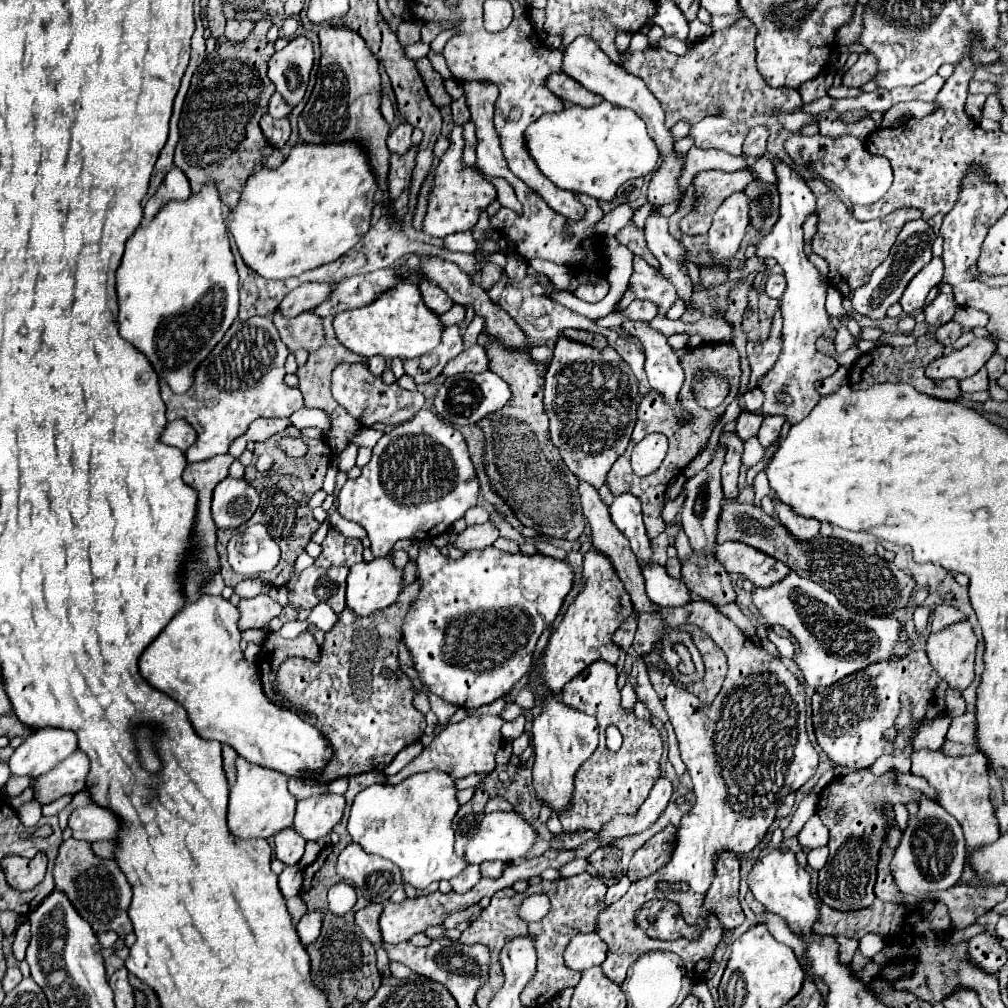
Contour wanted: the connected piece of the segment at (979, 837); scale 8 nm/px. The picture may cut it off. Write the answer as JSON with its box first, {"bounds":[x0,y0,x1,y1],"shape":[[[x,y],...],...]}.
{"bounds":[912,750,1000,854],"shape":[[[920,750],[912,754],[912,774],[924,776],[938,790],[938,804],[942,804],[942,808],[946,808],[946,812],[950,812],[964,830],[968,854],[998,840],[1000,832],[998,822],[994,818],[994,808],[990,802],[990,784],[988,784],[990,766],[982,752],[954,758],[946,756],[942,750],[936,752]]]}

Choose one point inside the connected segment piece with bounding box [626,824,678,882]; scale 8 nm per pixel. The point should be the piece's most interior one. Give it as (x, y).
(656, 853)

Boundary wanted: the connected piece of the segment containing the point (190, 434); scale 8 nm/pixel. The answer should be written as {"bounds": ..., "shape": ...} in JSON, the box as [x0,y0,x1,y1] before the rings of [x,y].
{"bounds":[162,420,198,452],"shape":[[[176,420],[176,422],[170,422],[162,434],[162,442],[168,444],[168,446],[176,446],[180,448],[182,452],[186,448],[190,448],[194,442],[196,442],[198,434],[194,432],[194,428],[190,424],[186,424],[186,420]]]}

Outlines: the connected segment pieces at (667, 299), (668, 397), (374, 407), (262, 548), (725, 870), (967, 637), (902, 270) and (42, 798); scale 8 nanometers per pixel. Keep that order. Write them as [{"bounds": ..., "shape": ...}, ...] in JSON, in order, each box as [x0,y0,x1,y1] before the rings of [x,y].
[{"bounds":[628,256,676,318],"shape":[[[634,256],[634,272],[630,276],[628,290],[636,294],[636,300],[646,300],[656,304],[660,318],[668,314],[668,310],[676,300],[674,286],[658,272],[658,268],[650,266],[646,260],[638,256]]]},{"bounds":[622,320,692,426],"shape":[[[626,320],[622,324],[622,328],[630,334],[634,334],[636,338],[640,338],[642,346],[644,346],[644,354],[646,354],[646,374],[648,374],[648,380],[650,380],[650,388],[654,392],[660,392],[662,398],[664,398],[664,404],[670,406],[674,410],[674,414],[678,416],[678,422],[684,426],[684,424],[690,424],[692,420],[692,414],[682,406],[682,400],[680,400],[680,390],[682,390],[682,384],[684,384],[684,370],[682,370],[682,364],[680,364],[680,358],[672,352],[672,348],[668,346],[666,338],[652,330],[646,322],[632,322],[632,320]]]},{"bounds":[332,362,424,426],"shape":[[[338,362],[332,370],[332,396],[338,404],[342,404],[360,424],[372,426],[376,422],[384,422],[386,426],[402,424],[410,420],[424,404],[424,396],[418,390],[404,390],[398,382],[386,384],[382,378],[374,376],[368,364],[356,362]]]},{"bounds":[228,524,280,578],"shape":[[[256,524],[228,542],[228,562],[244,578],[256,578],[272,570],[280,560],[280,548],[270,538],[266,526]]]},{"bounds":[704,852,746,930],"shape":[[[722,852],[716,860],[716,874],[706,892],[704,908],[708,908],[722,922],[724,930],[732,930],[746,920],[738,900],[738,888],[740,858],[734,852]]]},{"bounds":[926,620,976,692],"shape":[[[966,620],[950,624],[938,632],[930,632],[926,654],[930,666],[952,690],[964,692],[972,684],[976,636]]]},{"bounds":[852,220,936,320],"shape":[[[926,220],[908,222],[902,228],[902,232],[898,234],[898,240],[892,246],[888,258],[870,274],[870,280],[862,288],[858,288],[858,292],[852,294],[852,308],[858,314],[870,316],[874,320],[882,320],[886,316],[888,306],[892,306],[894,302],[900,300],[908,282],[932,260],[932,242],[934,240],[936,240],[936,234]]]},{"bounds":[34,750,90,804],"shape":[[[76,750],[70,758],[60,762],[50,772],[42,774],[34,784],[34,798],[40,804],[58,800],[64,794],[76,794],[86,786],[90,772],[90,760],[82,750]]]}]

